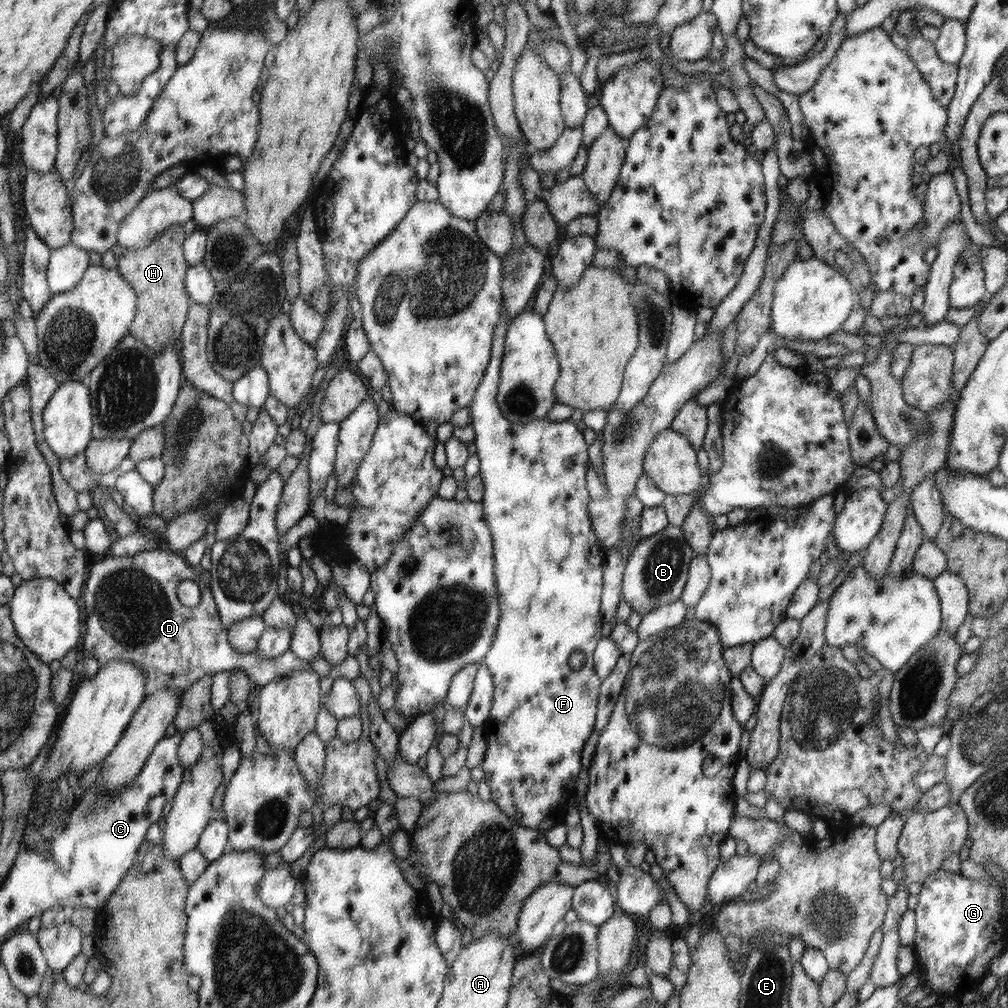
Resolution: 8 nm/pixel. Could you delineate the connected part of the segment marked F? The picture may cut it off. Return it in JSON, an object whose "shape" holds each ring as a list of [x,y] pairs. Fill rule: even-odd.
{"shape":[[[502,308],[502,324],[497,324],[498,336],[494,336],[493,358],[490,359],[489,368],[486,371],[485,379],[481,380],[477,392],[473,396],[473,402],[469,404],[469,424],[474,429],[474,444],[476,445],[476,454],[480,460],[479,475],[482,477],[484,485],[483,497],[481,500],[483,506],[483,519],[486,526],[491,530],[492,545],[494,545],[494,581],[496,581],[496,591],[501,608],[501,619],[497,625],[496,638],[493,646],[489,648],[488,654],[482,661],[493,674],[494,678],[494,696],[493,708],[490,711],[488,723],[489,728],[485,735],[487,742],[487,751],[481,766],[484,771],[484,778],[491,788],[491,800],[493,800],[505,813],[512,818],[512,821],[518,823],[524,828],[539,829],[547,832],[555,826],[565,824],[565,815],[568,802],[577,794],[575,789],[575,780],[578,778],[578,772],[581,771],[580,758],[586,740],[591,737],[595,730],[597,720],[597,704],[601,698],[601,678],[596,675],[593,652],[602,638],[602,609],[601,596],[604,594],[604,568],[606,553],[602,546],[598,545],[598,539],[591,527],[590,517],[588,516],[587,504],[590,500],[589,492],[586,486],[586,473],[588,468],[588,454],[586,454],[586,437],[589,436],[583,427],[571,421],[551,421],[548,417],[533,420],[528,424],[516,424],[510,422],[501,411],[497,403],[498,385],[501,380],[501,360],[506,350],[506,331],[509,328],[509,318],[505,308]],[[572,652],[584,652],[586,661],[580,669],[570,669],[568,658]]]}

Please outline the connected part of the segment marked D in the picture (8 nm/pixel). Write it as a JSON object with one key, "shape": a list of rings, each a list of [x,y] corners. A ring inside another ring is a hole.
{"shape":[[[167,549],[148,550],[138,552],[130,557],[104,558],[102,562],[93,564],[91,576],[86,580],[86,589],[82,595],[84,612],[86,612],[86,632],[82,635],[82,654],[84,658],[94,656],[100,666],[107,662],[127,660],[133,662],[143,670],[146,677],[146,698],[162,687],[170,687],[174,691],[184,693],[190,685],[206,677],[222,671],[234,669],[243,670],[256,684],[264,687],[274,680],[289,676],[295,670],[309,668],[311,663],[300,660],[292,651],[288,650],[272,660],[260,660],[257,650],[251,650],[240,654],[229,643],[228,630],[222,627],[218,608],[213,599],[212,592],[206,583],[196,576],[198,570],[186,563],[182,554],[169,552]],[[184,580],[192,580],[198,583],[202,593],[200,604],[195,608],[188,608],[176,596],[178,583]]]}

